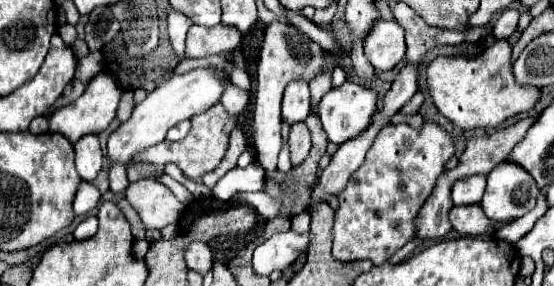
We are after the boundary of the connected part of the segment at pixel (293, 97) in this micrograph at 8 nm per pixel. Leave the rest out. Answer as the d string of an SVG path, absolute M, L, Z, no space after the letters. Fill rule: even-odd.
M291 81L283 95L283 109L281 109L281 121L295 125L307 119L311 113L309 105L309 85L305 81Z

